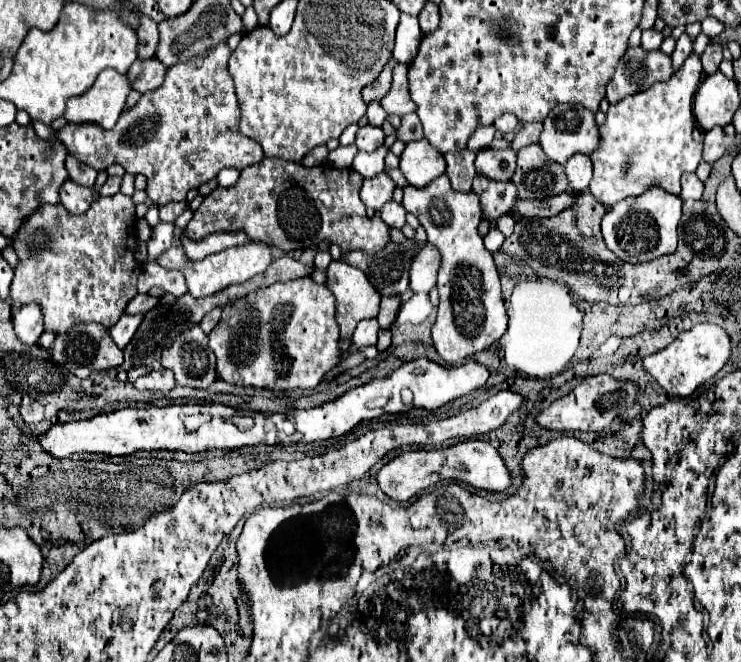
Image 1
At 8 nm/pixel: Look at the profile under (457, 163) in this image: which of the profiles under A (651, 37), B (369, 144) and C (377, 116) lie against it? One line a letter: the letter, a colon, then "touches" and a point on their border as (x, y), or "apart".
A: apart
B: apart
C: apart

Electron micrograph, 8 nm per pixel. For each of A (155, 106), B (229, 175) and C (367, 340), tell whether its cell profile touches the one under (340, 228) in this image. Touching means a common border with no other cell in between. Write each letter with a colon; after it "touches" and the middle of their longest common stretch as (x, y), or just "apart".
A: touches (252, 165)
B: touches (232, 185)
C: apart

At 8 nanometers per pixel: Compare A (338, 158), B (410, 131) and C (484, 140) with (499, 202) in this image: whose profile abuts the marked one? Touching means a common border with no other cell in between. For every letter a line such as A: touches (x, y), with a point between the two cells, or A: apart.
A: apart
B: apart
C: apart

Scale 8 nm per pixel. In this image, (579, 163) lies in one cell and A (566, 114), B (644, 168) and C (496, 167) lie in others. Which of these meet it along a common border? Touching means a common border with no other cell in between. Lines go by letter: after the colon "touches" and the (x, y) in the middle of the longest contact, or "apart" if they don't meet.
A: touches (577, 154)
B: touches (592, 172)
C: apart

